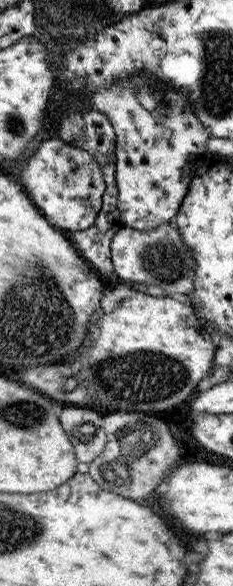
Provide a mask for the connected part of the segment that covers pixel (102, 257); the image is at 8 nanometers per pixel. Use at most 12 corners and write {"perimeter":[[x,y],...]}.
{"perimeter":[[114,157],[95,225],[70,234],[85,259],[118,281],[112,237],[124,224],[117,207]]}

